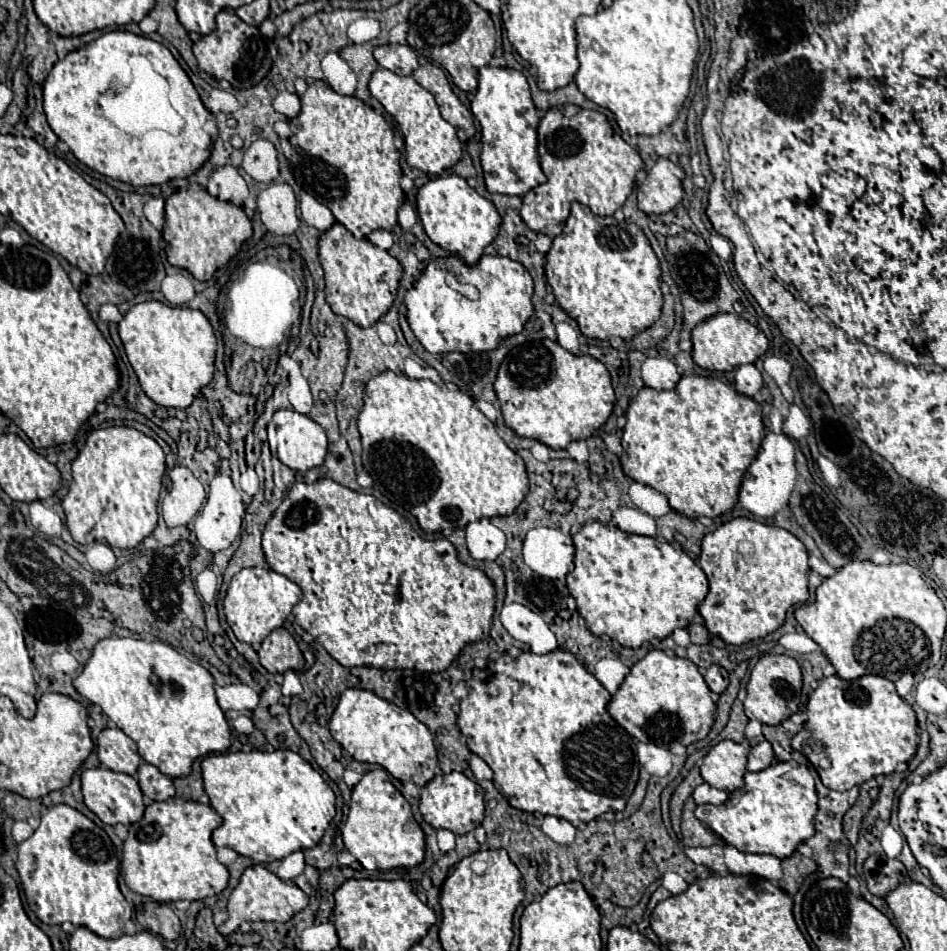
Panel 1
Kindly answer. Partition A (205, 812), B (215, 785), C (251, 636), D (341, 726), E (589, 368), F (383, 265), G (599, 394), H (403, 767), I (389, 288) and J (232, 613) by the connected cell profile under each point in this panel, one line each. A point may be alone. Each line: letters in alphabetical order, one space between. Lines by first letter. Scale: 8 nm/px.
A
B
C J
D H
E G
F I

